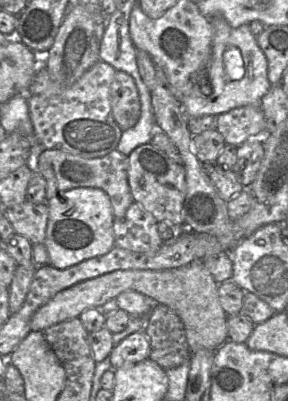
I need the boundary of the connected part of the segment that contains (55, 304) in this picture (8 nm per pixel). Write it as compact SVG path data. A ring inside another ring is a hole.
M193 261L182 267L165 270L116 270L82 281L58 292L35 312L30 322L30 328L31 331L44 332L55 324L79 317L85 310L101 309L107 301L115 299L120 293L133 290L146 295L154 303L169 307L179 316L184 324L187 342L192 354L201 349L217 350L228 340L228 315L220 305L218 285L219 283L215 281L212 274L201 261Z

